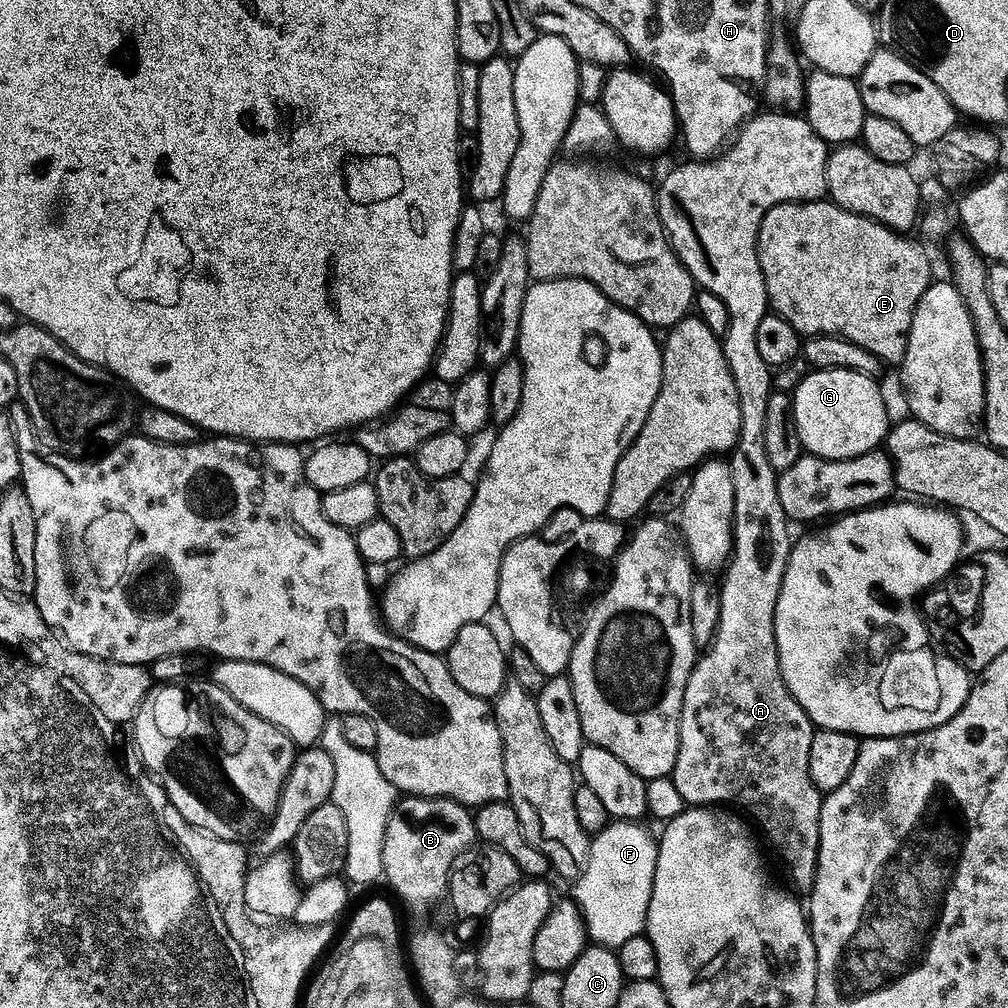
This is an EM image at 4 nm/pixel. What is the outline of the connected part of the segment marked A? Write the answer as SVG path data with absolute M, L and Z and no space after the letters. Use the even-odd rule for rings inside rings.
M784 112L757 115L741 127L735 140L727 151L715 158L688 162L692 164L674 169L658 188L656 197L660 224L676 257L703 291L718 294L718 298L726 302L726 310L730 310L730 330L722 343L742 406L740 440L730 456L736 517L733 518L731 561L722 576L724 585L718 588L721 618L712 644L697 659L686 686L684 709L680 715L680 753L670 779L678 786L678 794L682 794L685 805L694 808L731 806L741 808L736 809L741 813L749 812L756 819L755 827L764 831L781 862L788 867L791 887L797 893L808 894L816 877L824 796L814 786L809 772L810 746L814 746L818 729L794 694L790 694L780 669L776 645L776 607L794 539L788 533L790 521L782 510L782 498L778 494L778 474L774 466L770 466L770 458L766 458L766 406L774 391L774 372L762 362L762 354L758 354L758 325L770 314L766 278L758 258L758 238L764 215L771 208L779 204L816 201L827 193L830 146L814 134L803 115L787 116Z

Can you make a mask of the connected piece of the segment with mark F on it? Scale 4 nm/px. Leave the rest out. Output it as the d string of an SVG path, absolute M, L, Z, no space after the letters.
M613 821L609 823L607 827L600 833L597 833L593 840L589 843L588 860L584 865L584 871L581 872L580 879L575 881L574 893L572 893L573 899L582 911L584 922L586 923L587 935L589 939L599 946L605 946L605 948L620 950L628 941L641 937L648 925L648 914L650 908L650 902L653 898L653 886L656 881L657 872L657 860L660 857L659 841L652 836L645 828L645 825L638 823L637 821Z

